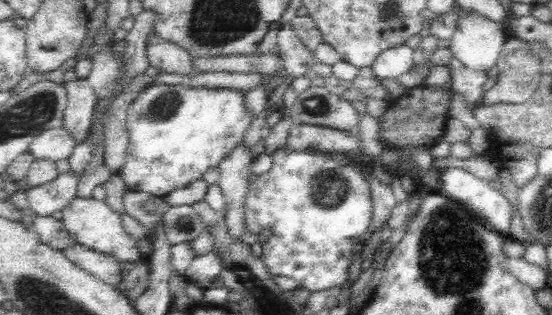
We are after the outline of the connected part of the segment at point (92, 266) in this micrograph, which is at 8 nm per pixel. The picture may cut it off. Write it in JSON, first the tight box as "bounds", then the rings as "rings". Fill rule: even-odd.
{"bounds":[58,243,121,288],"rings":[[[77,243],[63,245],[58,251],[67,260],[77,263],[81,268],[97,275],[97,278],[111,283],[115,288],[119,288],[117,284],[119,284],[118,272],[121,264],[112,260],[112,258],[102,256],[102,254]]]}

